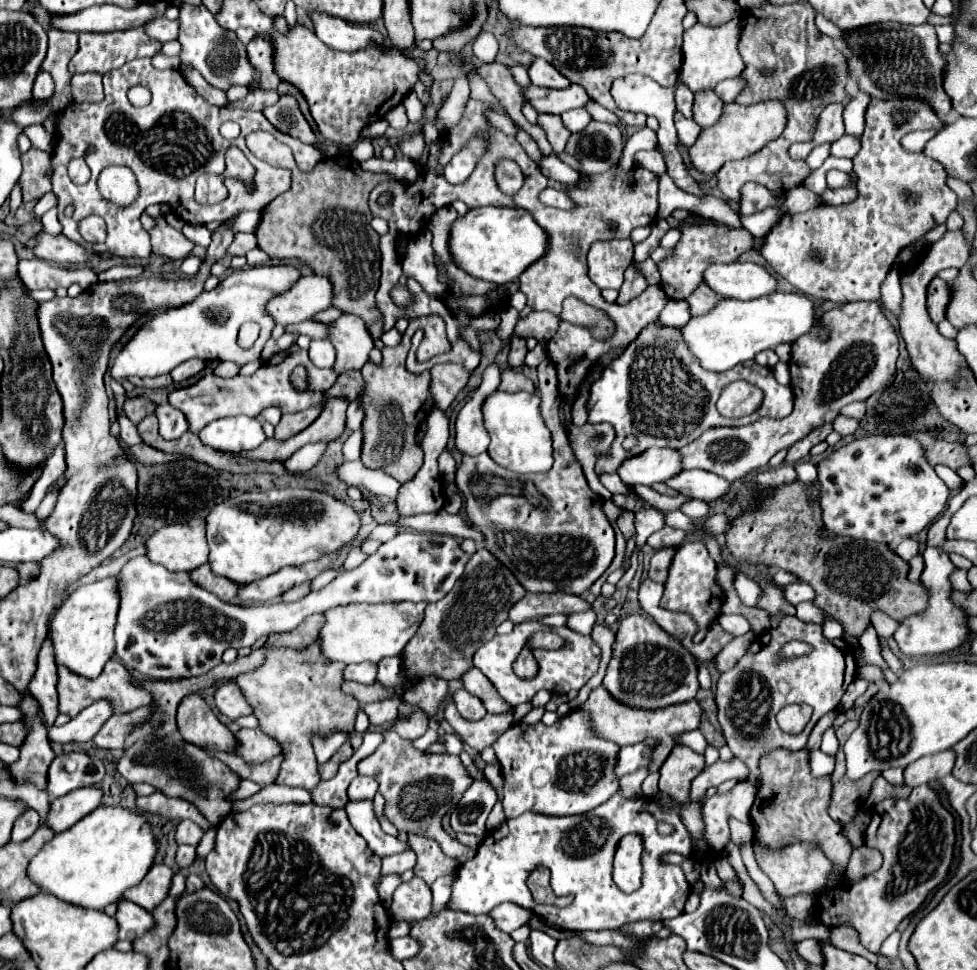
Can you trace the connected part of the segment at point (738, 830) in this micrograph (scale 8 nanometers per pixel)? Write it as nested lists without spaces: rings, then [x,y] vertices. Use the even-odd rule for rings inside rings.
[[[729,818],[731,839],[738,846],[749,845],[754,838],[754,828],[751,823],[743,823]]]

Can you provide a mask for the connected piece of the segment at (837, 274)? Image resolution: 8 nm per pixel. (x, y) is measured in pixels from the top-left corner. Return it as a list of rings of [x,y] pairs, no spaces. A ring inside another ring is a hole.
[[[896,99],[896,101],[872,101],[866,109],[866,129],[862,135],[860,153],[854,157],[854,171],[858,175],[858,197],[846,205],[818,205],[816,209],[808,209],[808,213],[782,215],[780,221],[770,229],[764,237],[764,245],[760,255],[766,263],[786,281],[790,281],[796,289],[810,297],[820,297],[838,303],[850,301],[878,301],[880,299],[880,283],[890,271],[898,251],[918,237],[922,237],[928,229],[938,223],[944,223],[948,213],[956,207],[956,193],[946,185],[947,174],[938,161],[926,157],[923,152],[908,153],[902,149],[900,139],[918,129],[936,129],[940,131],[944,123],[936,117],[936,111],[924,101],[916,99]],[[904,193],[918,193],[918,203],[904,201]]]

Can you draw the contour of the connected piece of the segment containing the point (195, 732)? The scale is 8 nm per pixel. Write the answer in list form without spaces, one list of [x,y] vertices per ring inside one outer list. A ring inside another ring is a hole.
[[[196,693],[182,699],[178,707],[178,729],[184,741],[202,749],[234,751],[238,745],[230,729],[218,721],[210,705]]]

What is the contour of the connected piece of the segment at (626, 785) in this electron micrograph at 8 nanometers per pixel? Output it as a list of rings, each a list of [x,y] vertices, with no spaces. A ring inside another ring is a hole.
[[[640,769],[640,771],[636,771],[636,773],[624,775],[624,777],[620,779],[620,793],[622,793],[626,799],[636,799],[636,797],[640,797],[640,795],[642,795],[640,785],[642,785],[642,781],[646,779],[646,775],[648,775],[646,769],[644,769],[644,771]]]

